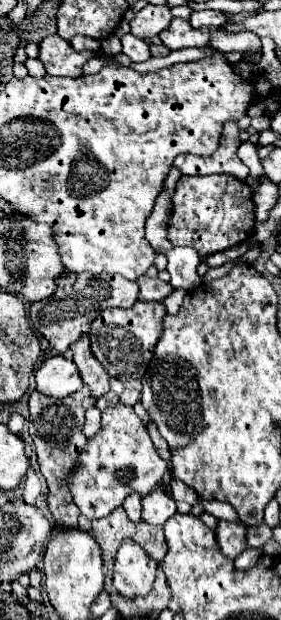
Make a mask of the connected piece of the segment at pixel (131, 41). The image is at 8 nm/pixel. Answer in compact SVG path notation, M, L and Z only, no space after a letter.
M126 34L122 38L122 46L124 46L124 54L132 60L132 62L144 62L150 58L150 48L144 40L138 40L136 36Z

